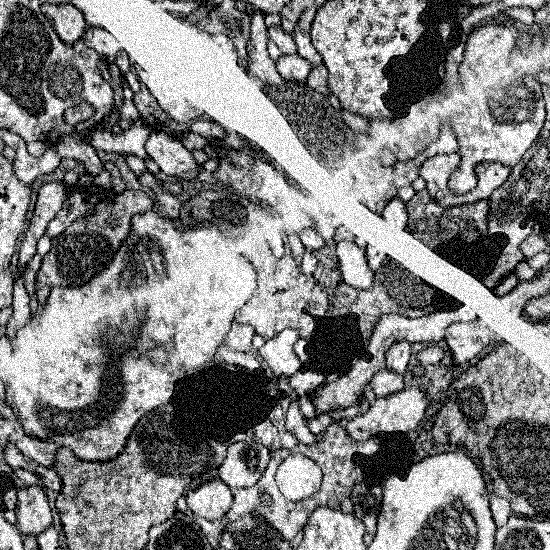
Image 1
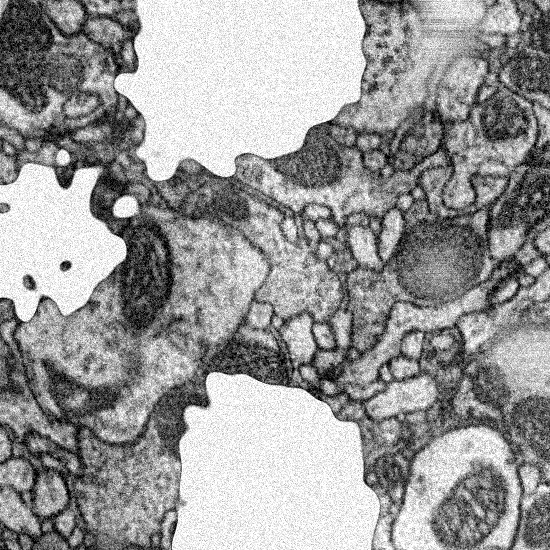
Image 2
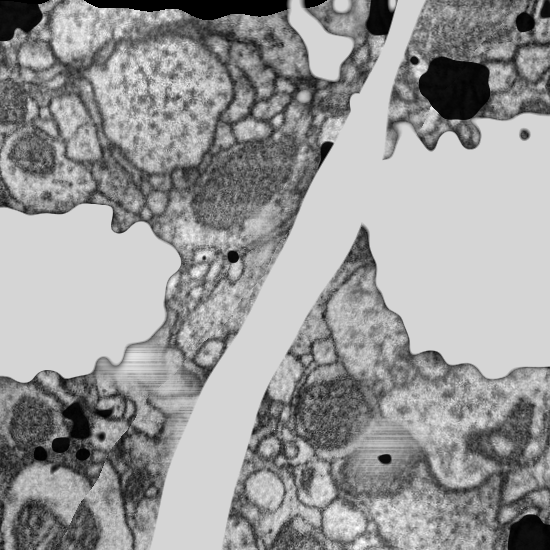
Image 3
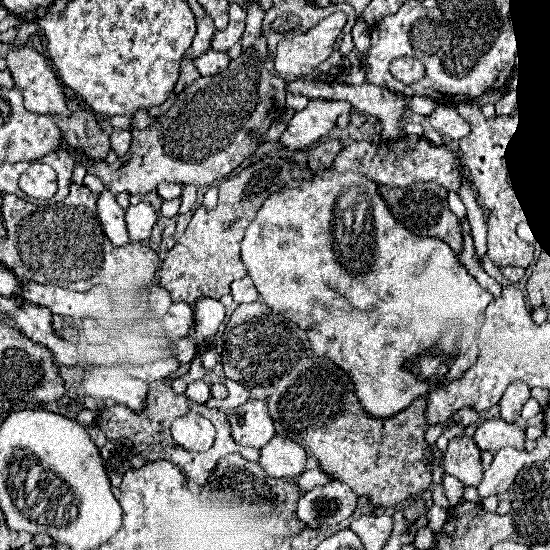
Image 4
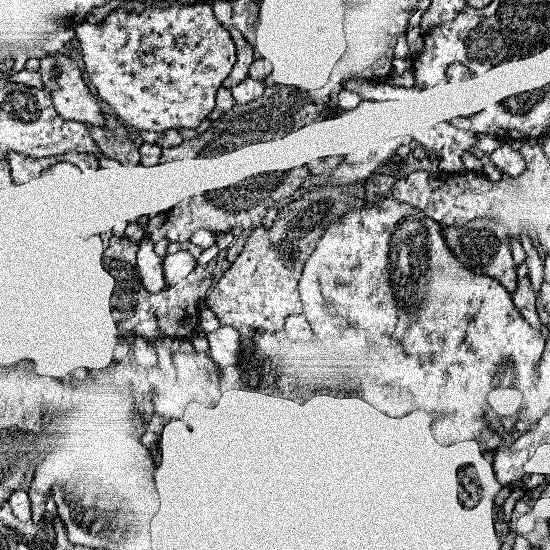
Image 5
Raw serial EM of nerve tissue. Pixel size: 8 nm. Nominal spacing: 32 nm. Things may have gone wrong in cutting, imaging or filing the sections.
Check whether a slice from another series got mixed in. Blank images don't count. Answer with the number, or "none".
none

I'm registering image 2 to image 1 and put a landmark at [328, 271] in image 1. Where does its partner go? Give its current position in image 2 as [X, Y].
[342, 258]

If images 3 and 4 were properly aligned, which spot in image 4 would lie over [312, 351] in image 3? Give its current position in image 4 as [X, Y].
[231, 291]

